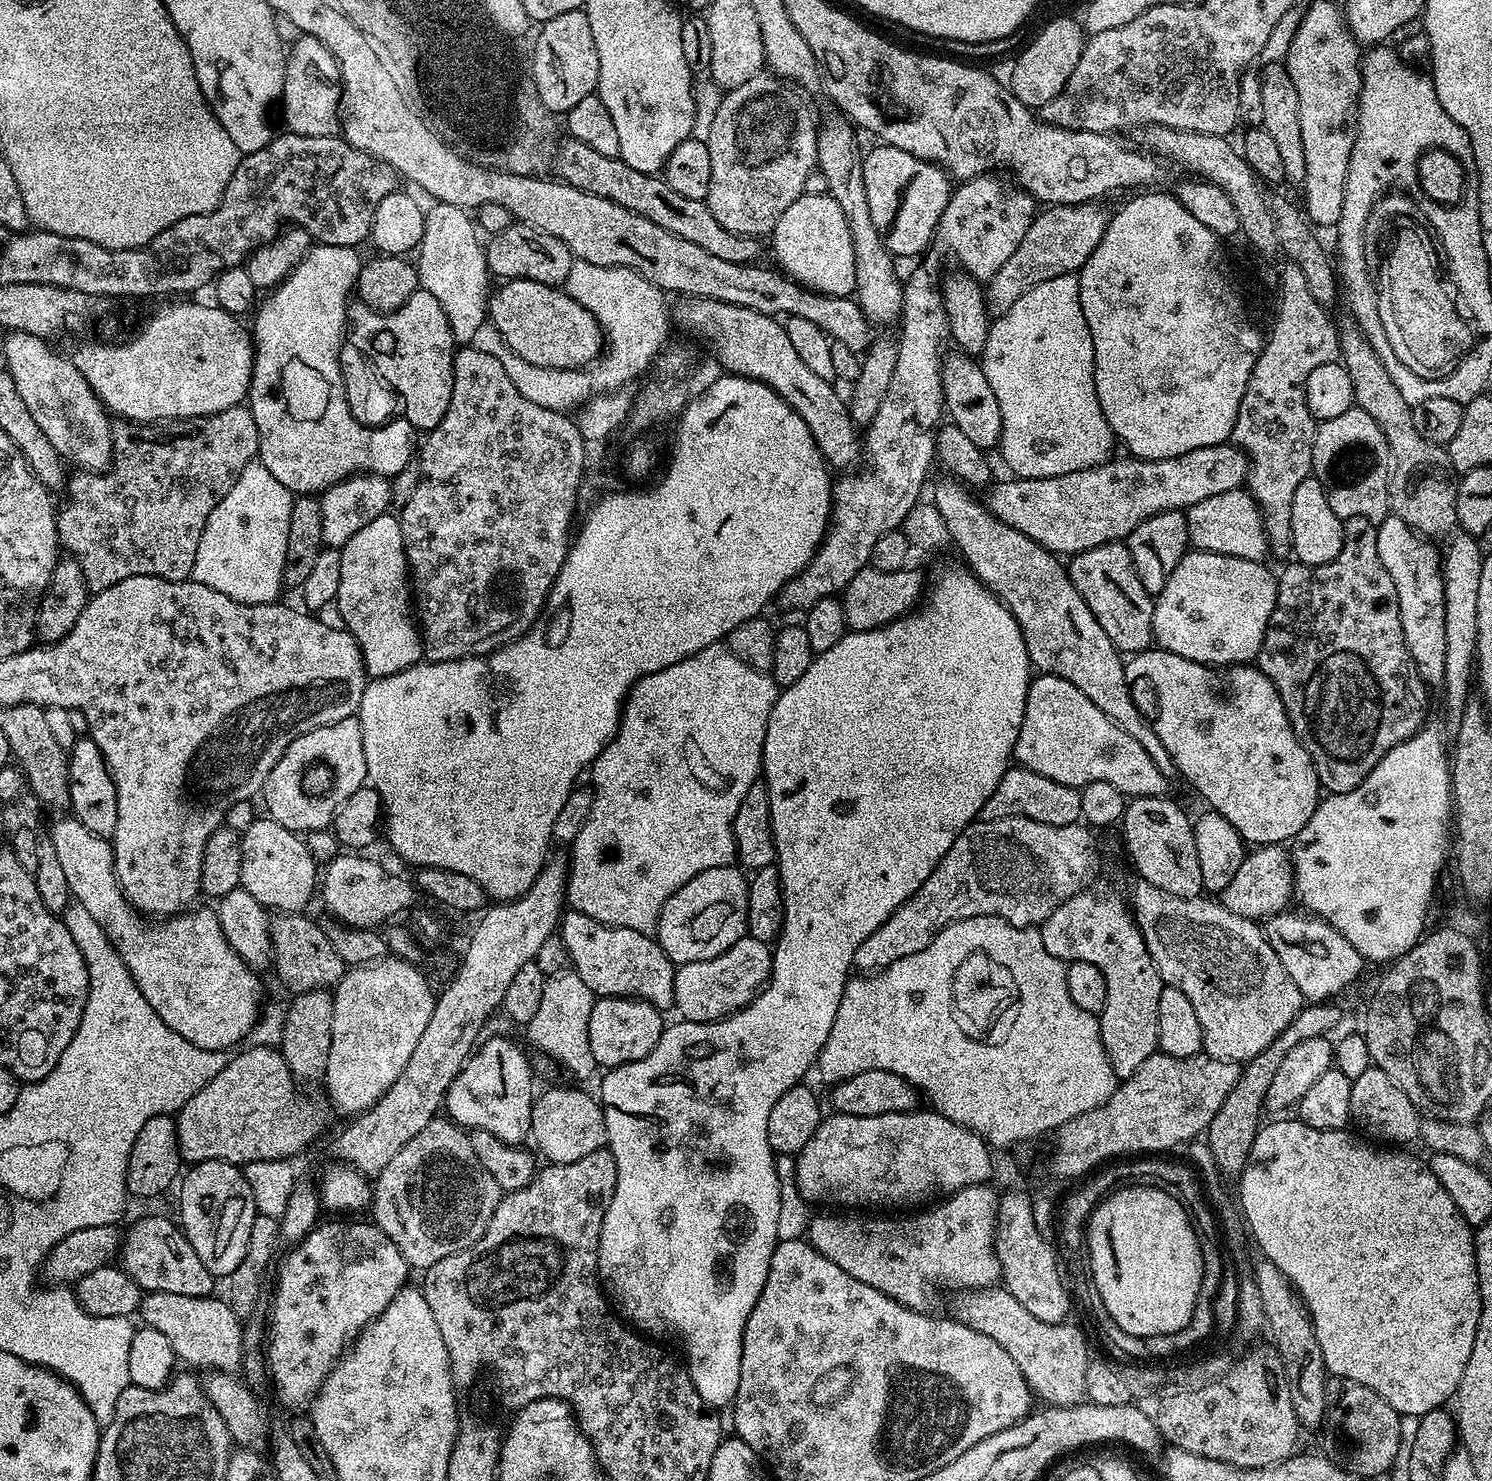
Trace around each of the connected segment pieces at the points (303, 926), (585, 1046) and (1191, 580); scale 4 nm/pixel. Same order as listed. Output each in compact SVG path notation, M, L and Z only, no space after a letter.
M281 912L271 917L271 937L272 955L274 957L274 967L276 966L276 976L289 988L289 993L299 994L318 990L319 988L328 990L340 983L346 971L344 959L334 950L330 942L327 931L323 927L319 928L308 914L298 912Z
M566 971L545 979L542 990L542 1003L534 1018L526 1026L528 1040L543 1055L551 1058L557 1065L565 1064L578 1079L584 1080L598 1065L590 1050L590 1010L594 1010L598 997L578 978L574 971Z
M1189 550L1154 600L1152 638L1170 654L1209 666L1255 661L1276 605L1277 577L1259 560Z

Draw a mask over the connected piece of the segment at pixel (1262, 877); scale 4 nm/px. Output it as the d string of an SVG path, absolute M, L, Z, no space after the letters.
M1265 844L1249 851L1234 878L1224 885L1222 903L1226 910L1247 920L1263 922L1289 907L1294 900L1294 877L1292 858L1287 847L1279 844Z

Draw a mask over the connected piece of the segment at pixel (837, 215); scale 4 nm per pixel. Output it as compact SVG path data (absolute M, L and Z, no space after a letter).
M802 195L790 202L773 226L771 240L777 258L785 264L787 275L824 296L852 296L855 293L854 238L850 234L846 214L842 214L842 206L838 206L832 196Z

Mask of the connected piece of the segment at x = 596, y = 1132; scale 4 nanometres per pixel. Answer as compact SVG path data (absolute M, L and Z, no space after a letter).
M548 1088L537 1095L532 1102L532 1132L531 1143L536 1143L535 1151L549 1164L565 1164L578 1162L578 1158L586 1158L586 1154L594 1154L608 1143L606 1118L604 1109L595 1095L583 1092L580 1088Z

